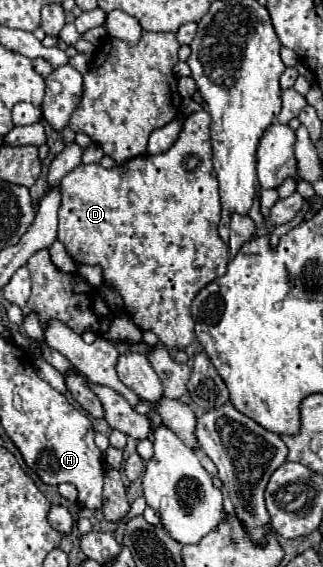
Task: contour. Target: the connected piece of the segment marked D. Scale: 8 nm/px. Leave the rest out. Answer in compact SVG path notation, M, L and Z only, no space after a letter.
M196 111L192 113L186 121L184 127L176 139L176 143L160 155L138 155L134 159L128 159L122 165L114 165L112 169L104 169L100 163L92 165L78 165L74 171L70 171L62 183L60 183L60 195L62 195L62 205L58 211L58 241L66 247L68 255L82 265L100 265L102 267L102 277L108 287L114 287L114 291L122 297L126 315L138 325L142 331L152 331L160 339L162 345L174 347L174 349L184 349L194 341L194 319L190 315L190 305L192 299L198 295L202 287L206 287L210 281L222 277L226 273L228 265L228 245L220 239L218 235L218 223L220 223L220 195L218 195L218 181L216 173L212 167L212 145L210 145L210 115L206 111Z

